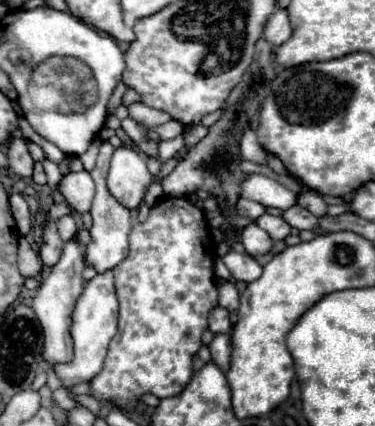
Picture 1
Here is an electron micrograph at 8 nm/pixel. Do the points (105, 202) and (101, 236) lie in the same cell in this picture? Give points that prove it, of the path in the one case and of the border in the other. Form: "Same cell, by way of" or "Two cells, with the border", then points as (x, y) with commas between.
Same cell, by way of (98, 219)

